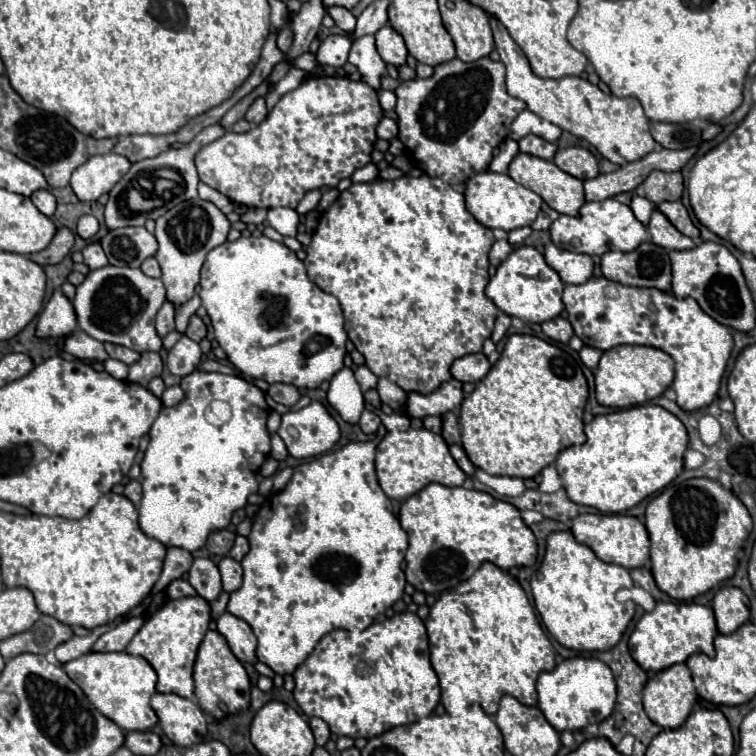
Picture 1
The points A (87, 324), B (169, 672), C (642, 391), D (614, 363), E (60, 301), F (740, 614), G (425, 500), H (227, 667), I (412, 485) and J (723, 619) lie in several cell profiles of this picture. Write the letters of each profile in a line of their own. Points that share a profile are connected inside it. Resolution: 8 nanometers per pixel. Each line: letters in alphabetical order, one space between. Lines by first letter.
A
B
C D
E
F J
G
H
I

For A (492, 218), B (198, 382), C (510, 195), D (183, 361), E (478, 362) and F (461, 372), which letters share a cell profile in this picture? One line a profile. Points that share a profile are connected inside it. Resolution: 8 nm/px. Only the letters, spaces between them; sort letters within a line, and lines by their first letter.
A C
B
D
E F

